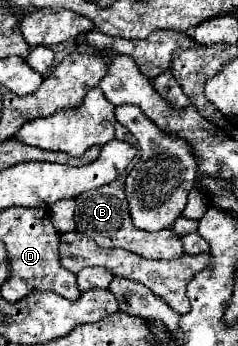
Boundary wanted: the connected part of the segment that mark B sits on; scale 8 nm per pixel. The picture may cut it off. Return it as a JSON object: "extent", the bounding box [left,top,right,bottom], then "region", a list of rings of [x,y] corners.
{"extent":[76,173,184,259],"region":[[[126,173],[120,175],[114,183],[84,191],[82,195],[76,197],[78,211],[76,211],[76,229],[90,239],[94,239],[100,247],[122,247],[128,251],[134,251],[146,259],[180,259],[184,257],[182,251],[182,237],[176,235],[174,229],[162,229],[162,231],[140,231],[138,227],[132,225],[128,203],[126,203],[126,193],[124,193],[124,181]]]}

